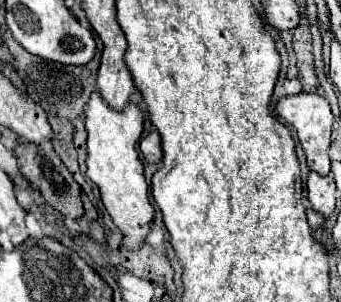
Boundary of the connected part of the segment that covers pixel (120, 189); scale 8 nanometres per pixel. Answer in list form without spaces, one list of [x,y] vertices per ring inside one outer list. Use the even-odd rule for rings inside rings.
[[[93,92],[87,104],[87,132],[87,176],[99,186],[103,206],[123,234],[123,246],[129,252],[135,252],[147,240],[149,226],[155,218],[155,210],[147,200],[143,162],[137,154],[137,142],[143,132],[143,114],[135,104],[127,104],[125,110],[115,112],[101,100],[99,92]]]

